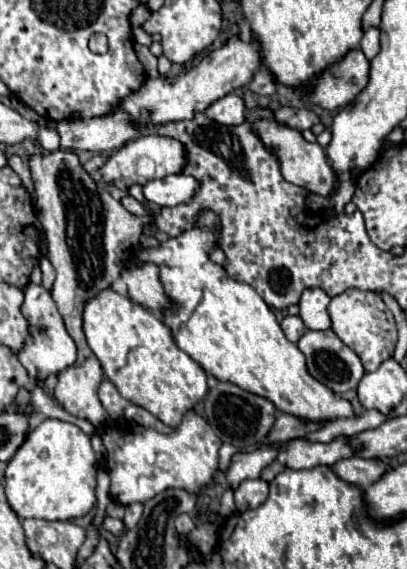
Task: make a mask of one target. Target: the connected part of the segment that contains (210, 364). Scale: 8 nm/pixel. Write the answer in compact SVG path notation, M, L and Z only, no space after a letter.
M201 210L191 230L159 242L155 248L139 248L135 252L135 264L131 268L143 264L155 264L159 268L159 280L169 298L161 320L169 326L175 344L199 362L207 374L273 400L281 412L293 412L293 416L301 416L303 420L353 416L347 400L337 398L329 388L309 376L305 356L285 338L265 300L249 284L229 278L223 266L211 262L209 254L217 246L219 230L219 216L213 210Z

